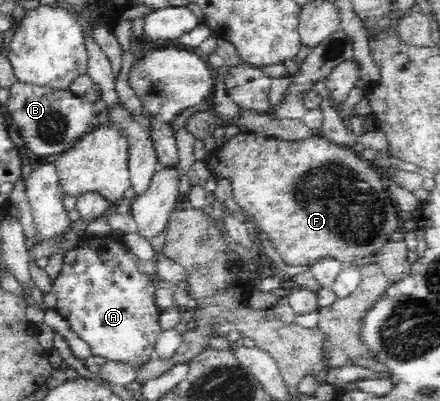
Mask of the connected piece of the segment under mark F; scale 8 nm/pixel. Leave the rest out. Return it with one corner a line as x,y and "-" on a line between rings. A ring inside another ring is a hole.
260,132
236,134
207,155
205,164
217,180
230,179
232,199
241,211
268,235
268,239
288,266
313,266
330,257
345,264
374,256
394,231
402,230
399,210
389,196
379,169
362,159
359,153
328,139
312,137
306,141
286,141

